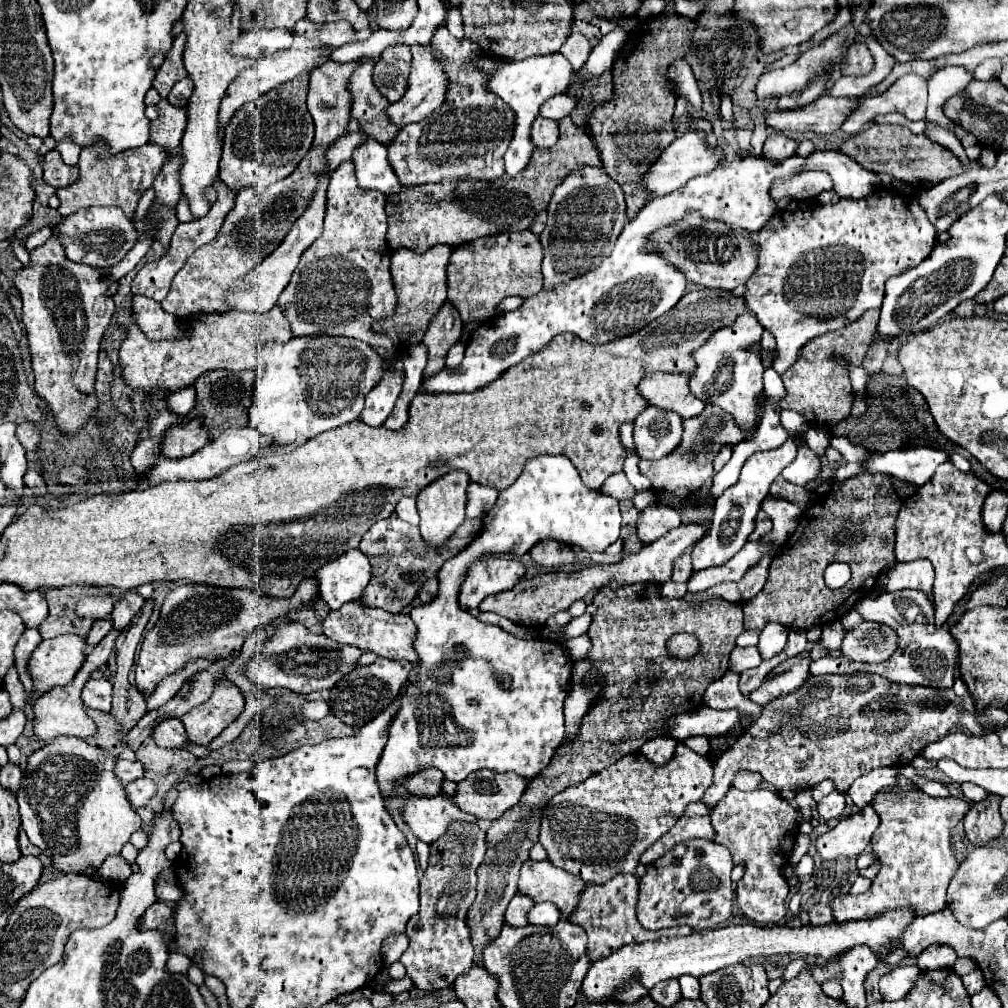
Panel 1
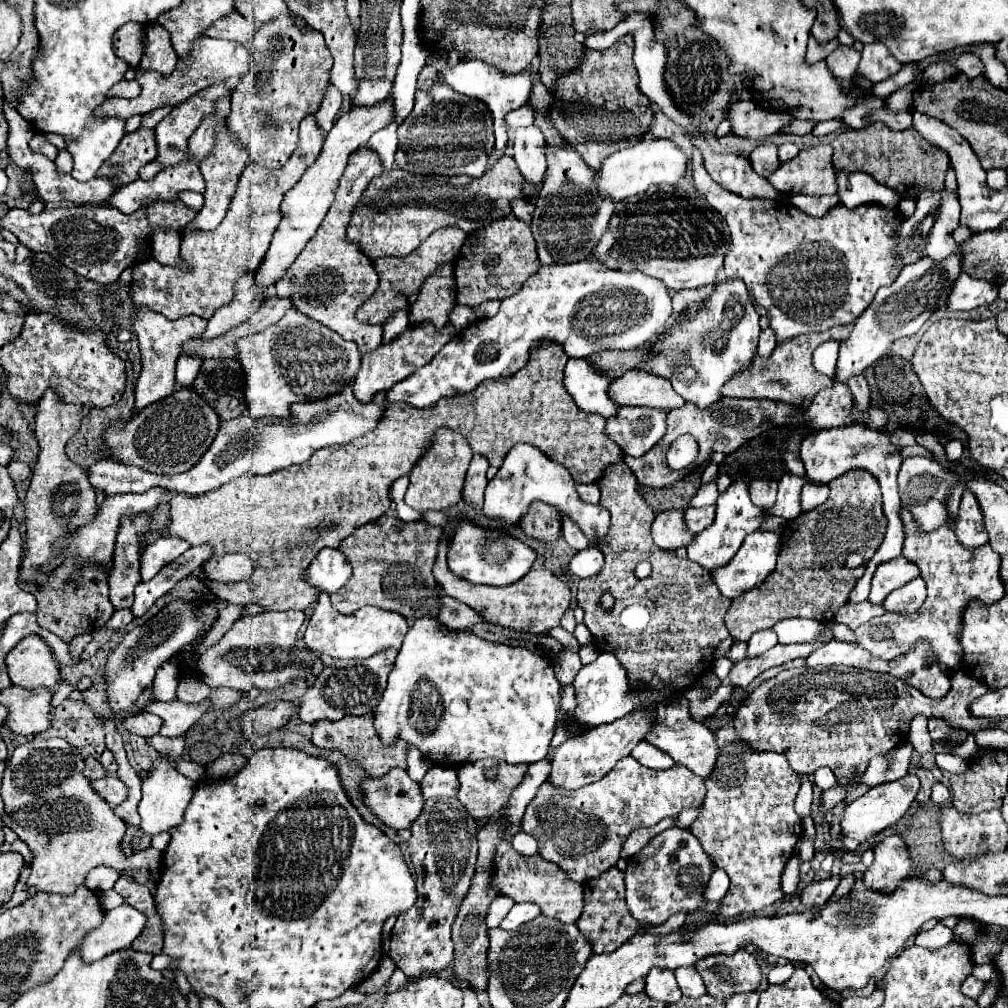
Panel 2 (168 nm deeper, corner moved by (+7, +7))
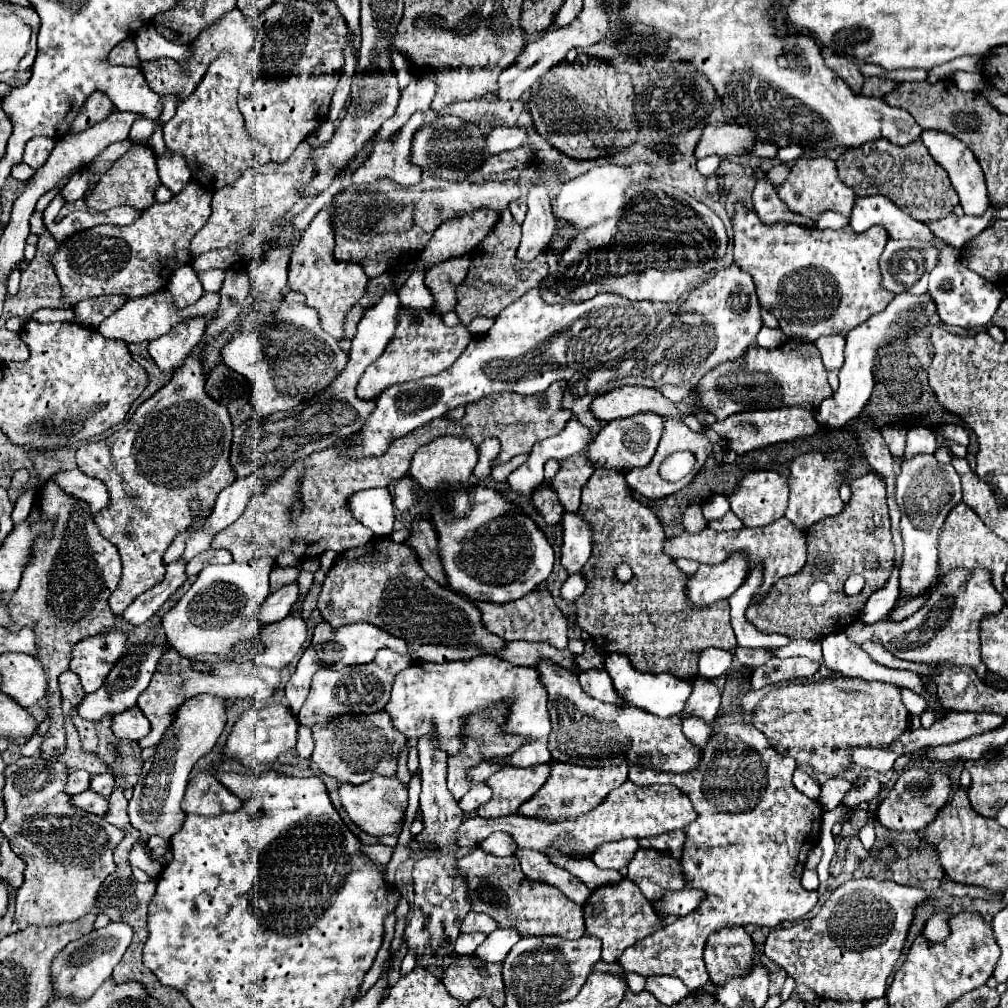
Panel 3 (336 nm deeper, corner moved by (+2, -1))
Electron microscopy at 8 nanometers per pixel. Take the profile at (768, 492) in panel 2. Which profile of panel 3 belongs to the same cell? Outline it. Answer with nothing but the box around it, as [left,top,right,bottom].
[729,471,789,527]

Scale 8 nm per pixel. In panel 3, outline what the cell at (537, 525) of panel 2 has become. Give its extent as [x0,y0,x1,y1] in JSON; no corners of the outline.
[531,485,565,525]

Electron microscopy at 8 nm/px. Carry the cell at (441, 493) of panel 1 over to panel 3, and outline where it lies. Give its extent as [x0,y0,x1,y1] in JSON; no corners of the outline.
[411,437,477,491]

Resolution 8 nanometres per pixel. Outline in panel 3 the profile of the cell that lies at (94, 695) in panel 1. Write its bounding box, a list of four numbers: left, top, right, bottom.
[71,631,125,693]

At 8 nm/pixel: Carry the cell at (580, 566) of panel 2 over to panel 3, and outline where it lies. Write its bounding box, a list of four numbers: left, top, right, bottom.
[561,573,587,603]

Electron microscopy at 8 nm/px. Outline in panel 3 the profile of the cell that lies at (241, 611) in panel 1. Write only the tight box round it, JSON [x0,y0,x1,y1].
[77,643,169,721]

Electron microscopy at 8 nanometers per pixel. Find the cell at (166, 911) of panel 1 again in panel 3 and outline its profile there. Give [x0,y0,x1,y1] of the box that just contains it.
[53,921,133,999]

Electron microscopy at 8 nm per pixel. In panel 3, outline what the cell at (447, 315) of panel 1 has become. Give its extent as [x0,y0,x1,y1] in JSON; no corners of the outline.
[425,255,471,313]

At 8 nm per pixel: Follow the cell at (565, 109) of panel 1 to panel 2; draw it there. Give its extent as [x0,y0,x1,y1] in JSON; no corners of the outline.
[506,105,534,129]

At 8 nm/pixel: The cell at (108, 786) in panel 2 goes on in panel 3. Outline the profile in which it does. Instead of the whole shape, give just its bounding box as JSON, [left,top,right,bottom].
[73,789,109,815]

